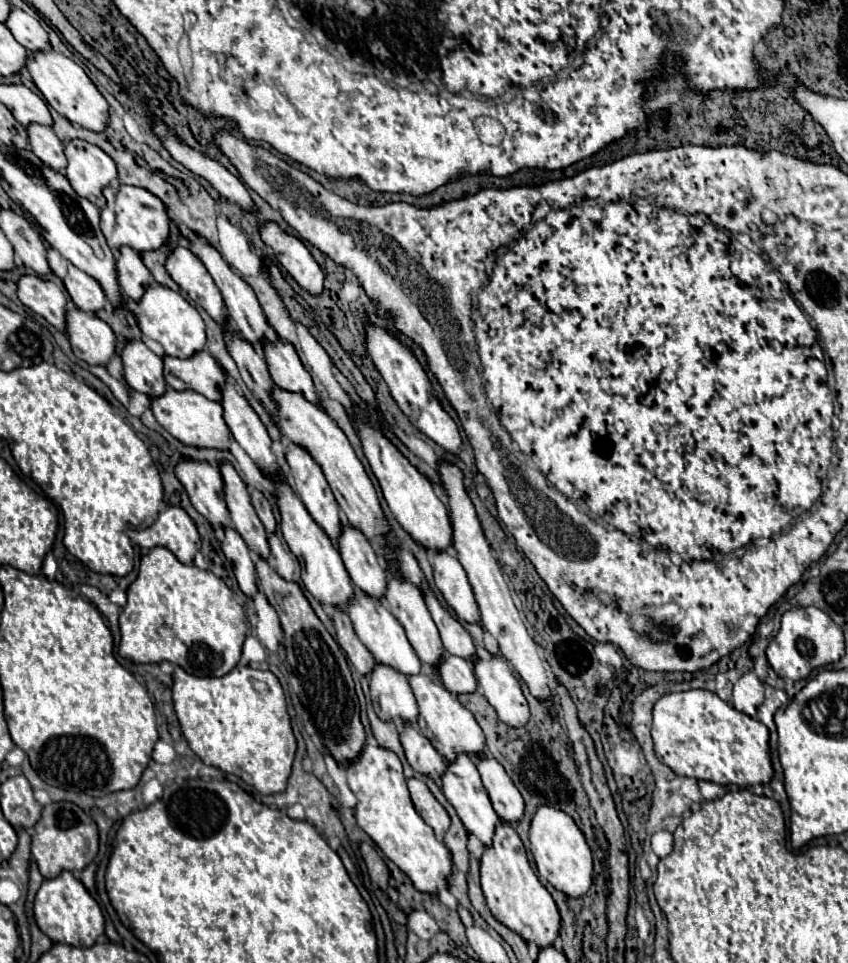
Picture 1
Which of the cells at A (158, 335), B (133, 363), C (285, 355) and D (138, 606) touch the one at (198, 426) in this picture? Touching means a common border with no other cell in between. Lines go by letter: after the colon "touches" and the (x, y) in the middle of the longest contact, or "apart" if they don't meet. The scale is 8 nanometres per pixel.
A: apart
B: touches (160, 395)
C: apart
D: apart

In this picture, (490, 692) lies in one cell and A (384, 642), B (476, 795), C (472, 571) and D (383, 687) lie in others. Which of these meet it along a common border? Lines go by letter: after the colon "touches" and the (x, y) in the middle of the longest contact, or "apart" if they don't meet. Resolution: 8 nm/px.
A: apart
B: apart
C: touches (505, 660)
D: apart

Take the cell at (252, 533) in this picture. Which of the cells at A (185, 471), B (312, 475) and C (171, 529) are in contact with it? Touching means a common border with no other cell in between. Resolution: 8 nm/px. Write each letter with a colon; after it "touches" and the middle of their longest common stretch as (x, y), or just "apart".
A: touches (223, 496)
B: apart
C: apart

